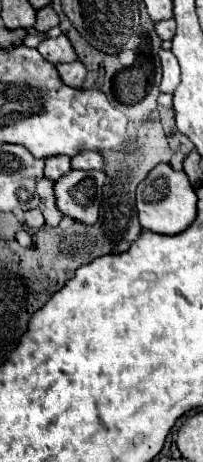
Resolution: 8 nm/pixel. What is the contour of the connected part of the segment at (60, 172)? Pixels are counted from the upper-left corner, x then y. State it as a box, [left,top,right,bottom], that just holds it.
[44,156,72,182]

